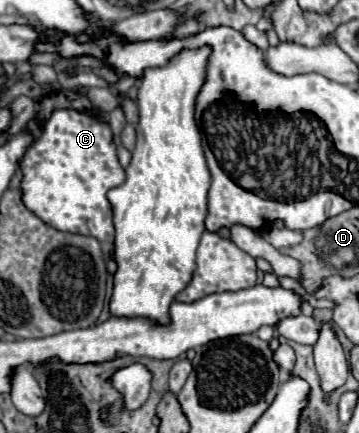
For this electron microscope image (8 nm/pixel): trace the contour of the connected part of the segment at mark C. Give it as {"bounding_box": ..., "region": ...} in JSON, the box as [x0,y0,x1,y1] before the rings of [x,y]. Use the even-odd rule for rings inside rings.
{"bounding_box":[21,109,125,243],"region":[[[73,109],[53,111],[51,119],[43,125],[43,133],[21,159],[21,191],[23,203],[47,225],[81,233],[113,243],[113,209],[107,201],[107,191],[125,181],[125,171],[117,161],[113,133],[107,123],[95,119],[93,113],[77,113]]]}

